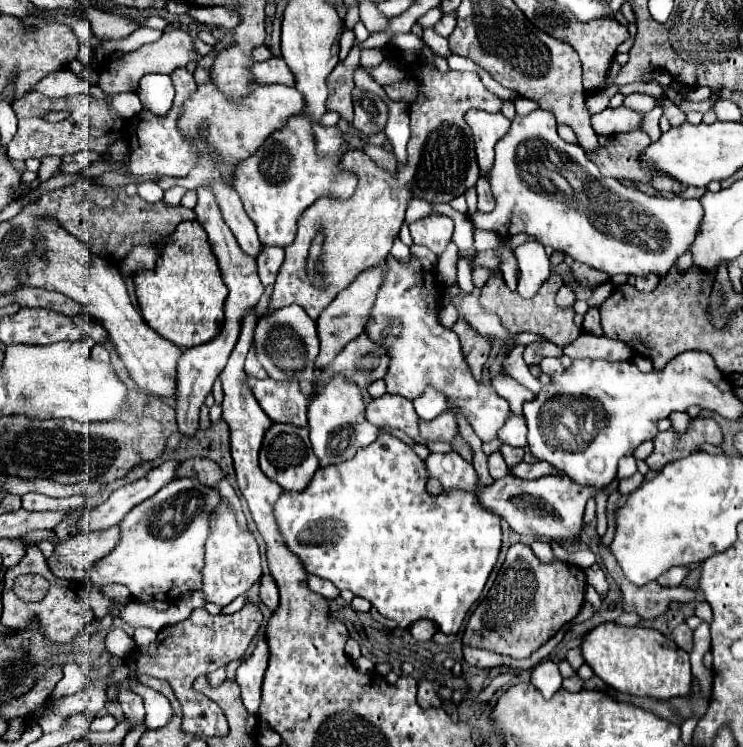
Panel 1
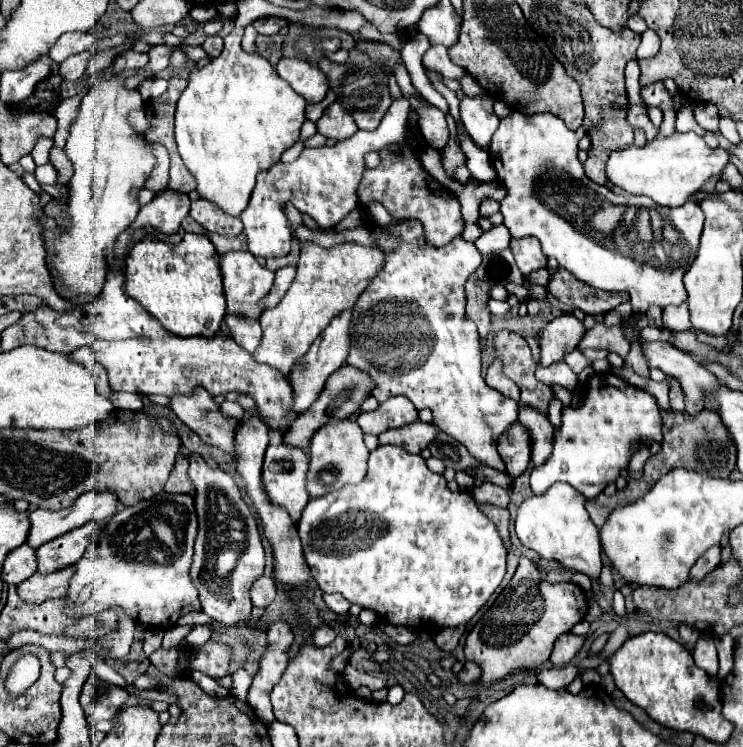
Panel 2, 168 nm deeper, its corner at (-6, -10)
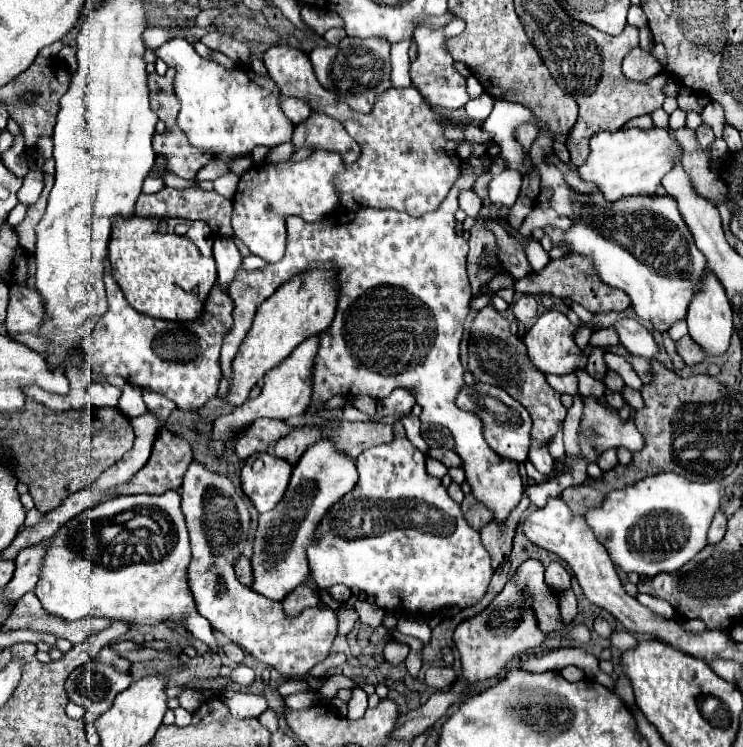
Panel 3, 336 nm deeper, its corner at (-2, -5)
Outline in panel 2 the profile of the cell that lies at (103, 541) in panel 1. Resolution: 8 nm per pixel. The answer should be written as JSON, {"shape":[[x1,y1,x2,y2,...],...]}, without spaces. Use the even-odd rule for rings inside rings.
{"shape":[[74,566,54,570,50,574,34,572,28,580,18,584,18,594,26,602,42,602,46,598,64,598,72,580]]}

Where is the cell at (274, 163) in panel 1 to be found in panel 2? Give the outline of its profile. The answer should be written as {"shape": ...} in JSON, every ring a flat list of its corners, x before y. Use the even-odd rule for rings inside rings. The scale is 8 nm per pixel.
{"shape":[[408,98,394,100,380,126,374,132,358,130,352,138,338,142,336,146,304,148,294,162,274,164,268,172,258,176,256,188,248,202,248,208,240,214,244,224,244,234,248,238,248,250,260,258,280,258,288,256,292,248,292,232,282,206,292,202,294,208,312,216,318,226,332,228,346,214,358,208,358,184,364,170,364,154,370,150,382,150,390,144,402,144,406,140,410,102]]}

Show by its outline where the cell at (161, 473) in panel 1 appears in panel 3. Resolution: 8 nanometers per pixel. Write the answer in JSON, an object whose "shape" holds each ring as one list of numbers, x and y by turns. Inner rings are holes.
{"shape":[[40,543,36,547,28,547,28,551,20,551,16,557,16,569,12,575,12,581,2,587,4,599,12,605,16,603,24,593,32,591,36,583,36,575,40,575,40,555,44,555,46,543]]}

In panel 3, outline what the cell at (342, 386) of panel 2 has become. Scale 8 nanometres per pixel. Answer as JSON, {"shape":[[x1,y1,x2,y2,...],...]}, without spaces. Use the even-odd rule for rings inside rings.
{"shape":[[298,427,292,435,280,439,272,453,284,461,288,461,290,465,296,465,296,461,302,457,302,453,312,447,312,443,316,443,320,437,318,437,318,429,314,427]]}

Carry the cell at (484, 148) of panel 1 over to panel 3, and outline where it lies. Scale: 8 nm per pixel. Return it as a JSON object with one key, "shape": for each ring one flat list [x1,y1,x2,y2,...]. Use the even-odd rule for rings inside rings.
{"shape":[[454,19,448,27,440,29,440,31,432,31,428,27,416,27,414,31,414,41,418,47,416,59,410,63,410,79,412,79,412,87,416,87,420,91,420,95,424,97,424,101,430,107,442,107,442,109,460,109,464,107,470,97,466,93,466,79,454,71,452,67,452,57,448,55,444,41,446,37,454,37,458,33,464,31,464,21,462,19]]}

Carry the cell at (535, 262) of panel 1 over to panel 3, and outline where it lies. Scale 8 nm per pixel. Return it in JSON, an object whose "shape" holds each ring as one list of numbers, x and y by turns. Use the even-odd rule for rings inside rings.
{"shape":[[522,295,516,303,514,303,514,307,512,307,512,311,514,311,514,317,522,323,522,325,526,325,528,321,532,321,534,317,536,317,536,299,534,297,530,297,530,295]]}

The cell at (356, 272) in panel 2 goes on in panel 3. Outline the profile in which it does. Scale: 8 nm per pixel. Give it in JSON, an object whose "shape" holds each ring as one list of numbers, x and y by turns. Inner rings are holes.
{"shape":[[320,265,308,269,288,283,284,283,276,293,272,293,256,311,254,323,242,341,236,357,232,359,232,385,226,393,226,401,234,407,248,399,250,389,278,363,282,363,304,339,322,333,336,313,336,275,332,265]]}

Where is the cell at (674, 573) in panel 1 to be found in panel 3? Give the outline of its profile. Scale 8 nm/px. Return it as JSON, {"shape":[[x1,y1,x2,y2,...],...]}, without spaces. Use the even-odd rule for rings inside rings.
{"shape":[[720,507,718,511,716,511,716,515,714,515,714,521,712,521,712,525,710,525,710,533,708,533,708,541,710,543,718,543,722,537,724,537,724,533,726,533,726,511]]}

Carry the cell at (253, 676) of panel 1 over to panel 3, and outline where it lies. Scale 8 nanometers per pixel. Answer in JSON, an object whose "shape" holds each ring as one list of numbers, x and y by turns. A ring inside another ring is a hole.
{"shape":[[302,583,300,587,296,587,288,599,284,599,284,611,288,615,298,615,302,609,310,607,310,605,320,605,322,599,320,599,320,587,318,585,306,585]]}

